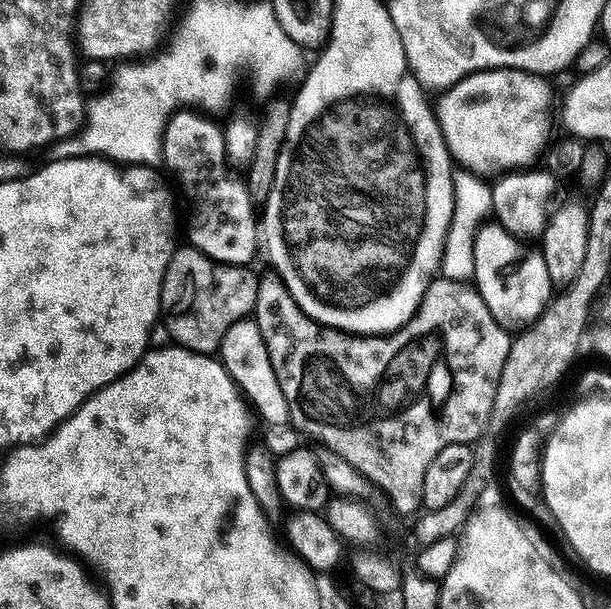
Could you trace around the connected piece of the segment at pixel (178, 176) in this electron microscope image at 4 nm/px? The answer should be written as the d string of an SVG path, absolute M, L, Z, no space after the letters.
M177 110L172 113L168 118L168 125L164 128L164 147L162 149L162 164L163 167L168 167L168 172L170 175L176 179L176 184L180 187L180 192L184 195L184 200L188 203L188 213L183 213L182 216L182 228L188 231L188 240L187 243L191 245L191 247L196 248L202 254L206 254L210 259L217 260L218 262L222 262L223 264L238 264L241 266L251 265L253 262L252 259L255 258L256 252L258 256L258 249L262 244L262 236L258 231L258 216L252 213L252 207L254 207L254 201L252 195L250 194L250 190L248 189L248 181L245 179L243 175L240 176L235 172L232 167L234 167L233 161L230 159L228 155L228 151L226 150L226 142L224 141L224 130L223 127L218 123L215 124L212 121L213 117L211 115L205 114L200 110Z

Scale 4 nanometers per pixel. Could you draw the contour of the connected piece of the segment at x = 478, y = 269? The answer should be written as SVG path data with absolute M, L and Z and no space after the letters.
M499 222L482 223L474 238L475 291L480 293L482 302L486 302L496 321L512 330L536 320L554 295L541 249L536 246L531 248L528 244L531 243L512 235Z

